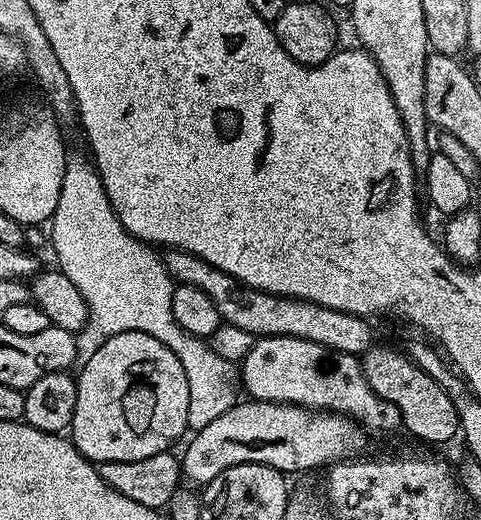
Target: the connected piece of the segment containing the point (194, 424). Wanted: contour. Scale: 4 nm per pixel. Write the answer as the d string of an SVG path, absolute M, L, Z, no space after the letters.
M68 154L67 164L65 165L65 181L61 181L61 197L57 201L57 209L54 215L49 220L49 228L51 227L51 247L55 250L55 259L58 270L65 273L65 277L69 277L69 281L73 281L73 285L77 285L78 292L81 297L85 297L87 302L87 324L83 326L83 330L78 332L75 344L77 345L77 359L80 364L89 361L89 357L93 357L93 353L97 353L97 349L101 349L101 345L105 345L105 341L109 341L109 337L117 337L117 333L129 333L136 331L137 333L149 333L149 337L157 337L157 341L161 341L161 345L165 345L177 357L177 361L181 361L181 369L185 369L185 381L189 381L189 417L187 418L187 426L192 432L205 429L205 425L210 425L215 418L221 417L221 413L225 413L233 406L234 403L240 402L241 399L241 371L238 366L229 361L225 361L225 357L220 357L219 354L213 353L210 342L206 338L199 338L189 334L185 329L177 323L173 315L173 293L176 284L173 282L171 274L167 271L166 262L162 258L159 259L156 248L154 246L142 243L139 239L134 239L126 229L121 225L121 221L117 217L117 213L113 209L113 205L109 201L109 197L105 193L105 185L101 181L98 171L95 170L92 162L86 154L75 155Z

